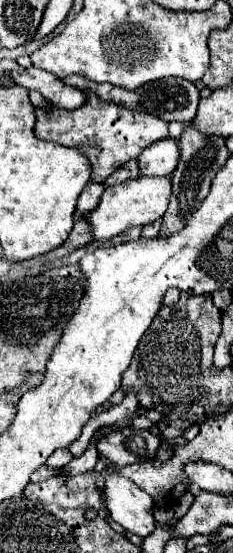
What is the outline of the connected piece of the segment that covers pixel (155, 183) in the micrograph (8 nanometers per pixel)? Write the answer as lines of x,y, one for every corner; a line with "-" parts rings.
136,177
120,185
106,187
100,205
86,217
88,223
92,225
92,237
96,241
112,239
130,227
144,227
150,225
152,221
162,219
168,209
170,193
172,193
172,177

